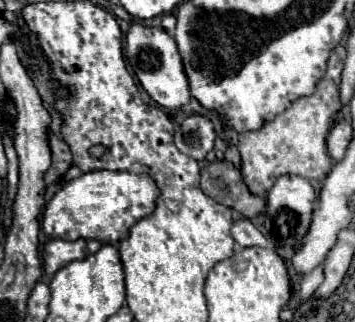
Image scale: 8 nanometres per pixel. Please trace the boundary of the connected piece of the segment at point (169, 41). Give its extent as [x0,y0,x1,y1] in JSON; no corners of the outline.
[125,24,191,108]

